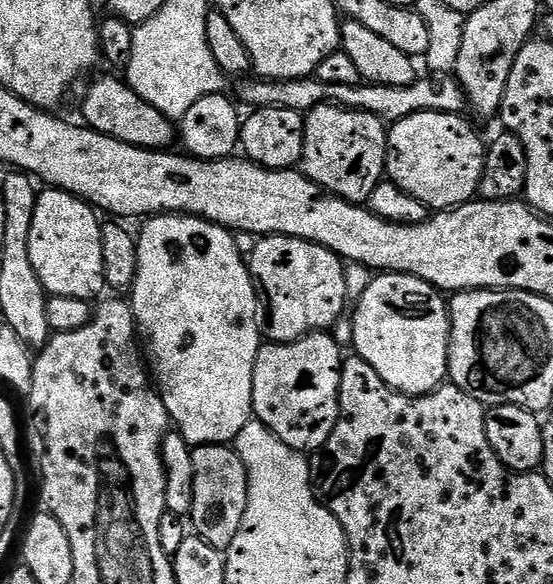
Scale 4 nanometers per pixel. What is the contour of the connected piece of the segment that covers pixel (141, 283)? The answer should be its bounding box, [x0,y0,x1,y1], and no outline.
[132,214,260,446]

